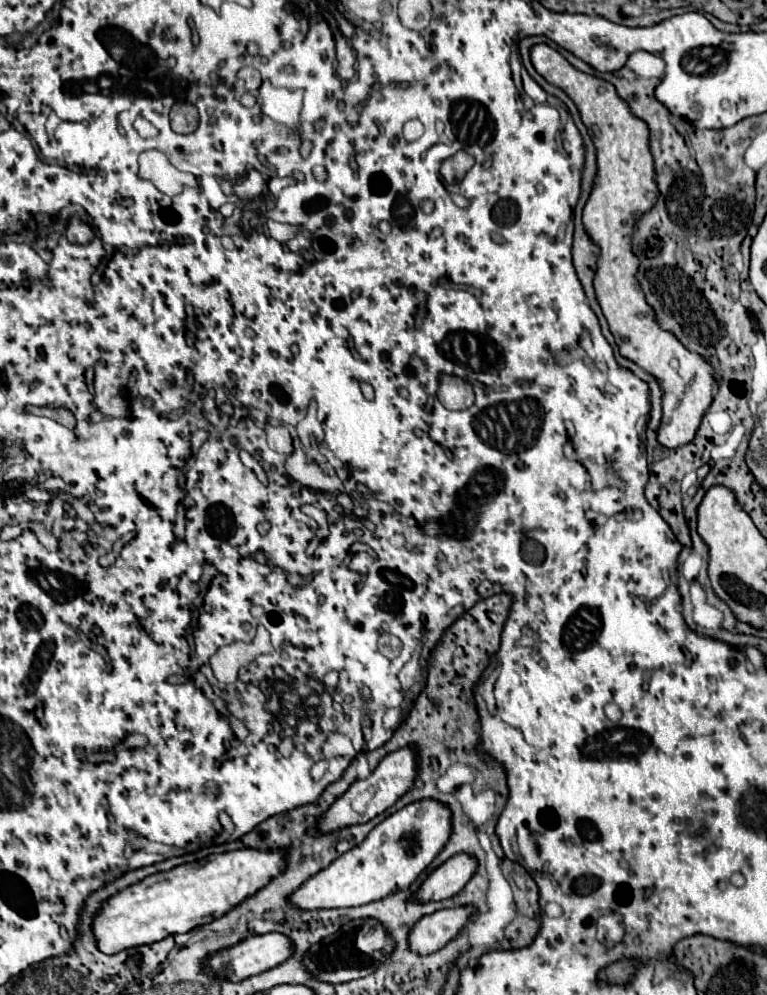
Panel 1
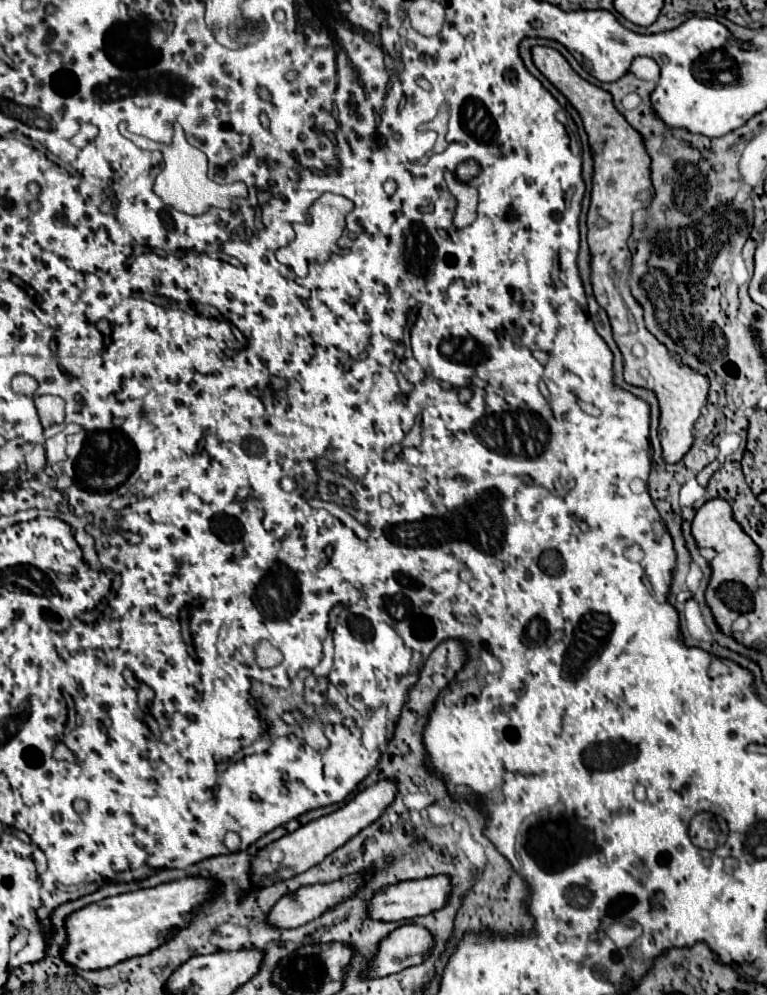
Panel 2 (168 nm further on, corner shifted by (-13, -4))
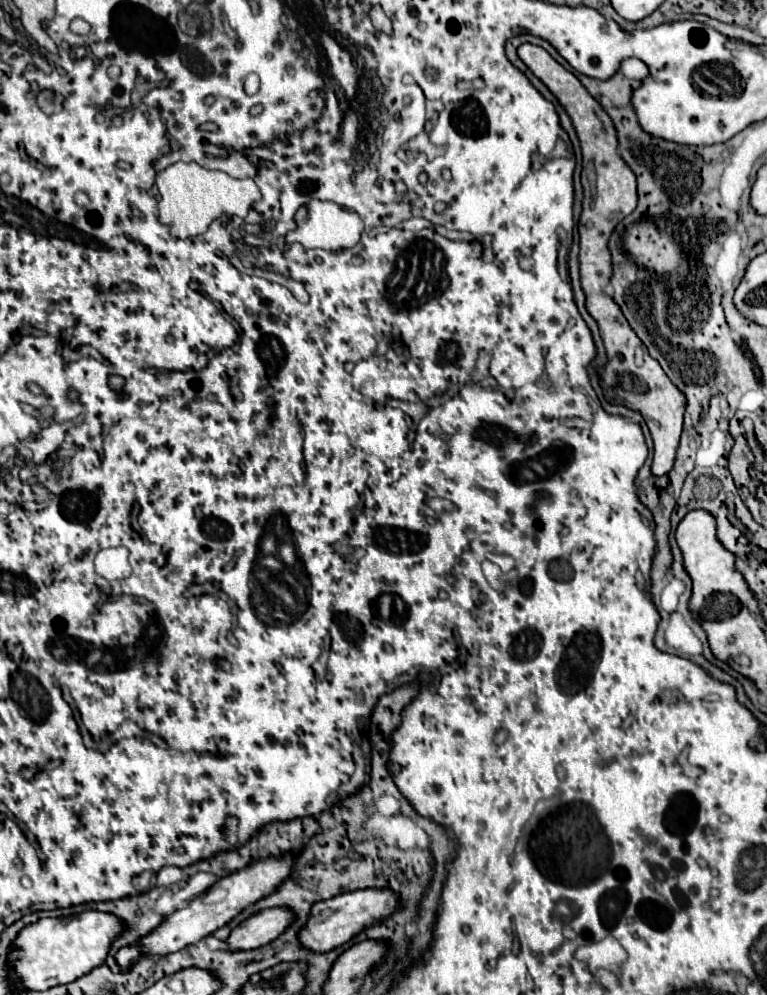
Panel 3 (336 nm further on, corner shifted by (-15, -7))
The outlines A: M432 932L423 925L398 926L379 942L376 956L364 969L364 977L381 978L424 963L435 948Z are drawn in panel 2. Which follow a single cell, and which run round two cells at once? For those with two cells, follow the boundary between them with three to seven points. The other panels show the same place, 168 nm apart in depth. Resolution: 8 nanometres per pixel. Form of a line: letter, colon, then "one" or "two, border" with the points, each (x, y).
A: one

